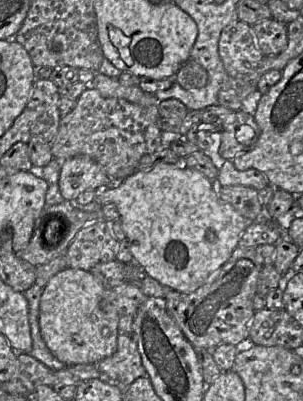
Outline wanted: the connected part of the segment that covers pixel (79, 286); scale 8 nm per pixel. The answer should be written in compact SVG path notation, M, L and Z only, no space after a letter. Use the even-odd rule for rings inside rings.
M66 267L43 287L39 305L41 336L50 352L66 366L94 364L114 354L119 320L109 289L91 271Z

